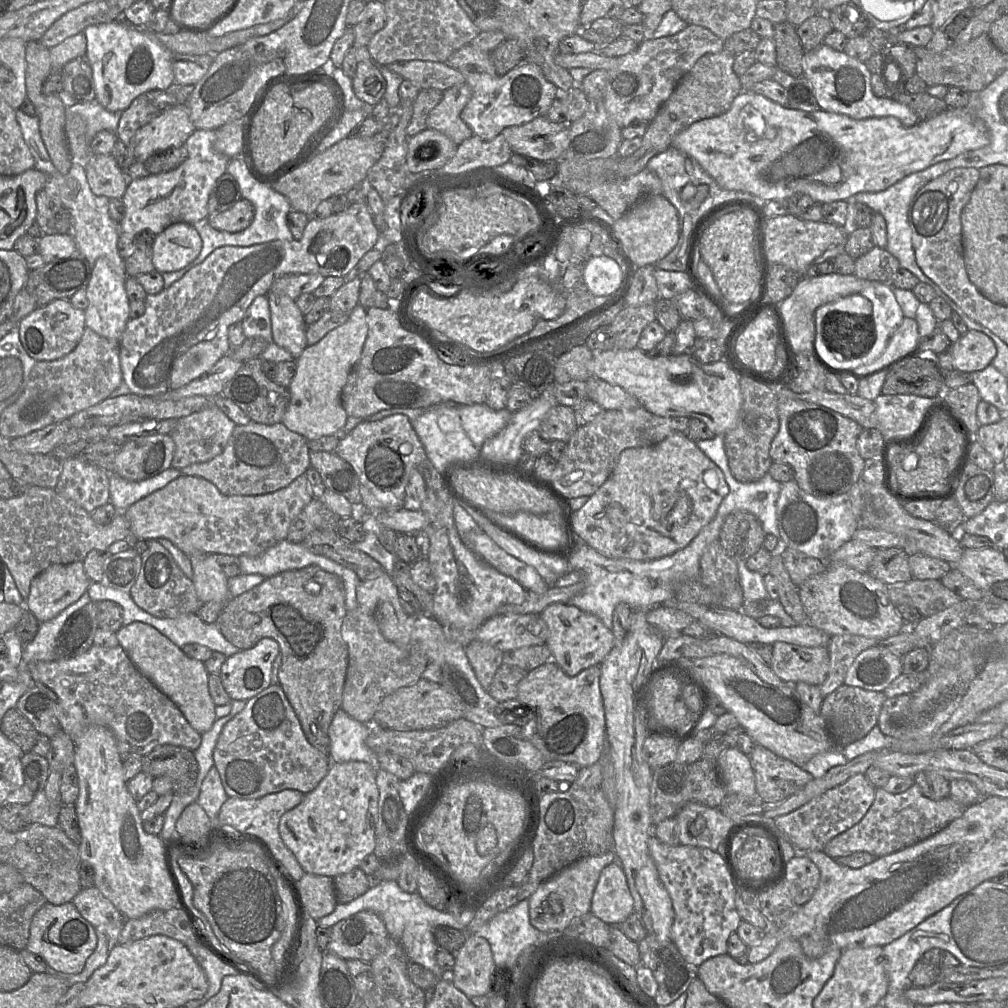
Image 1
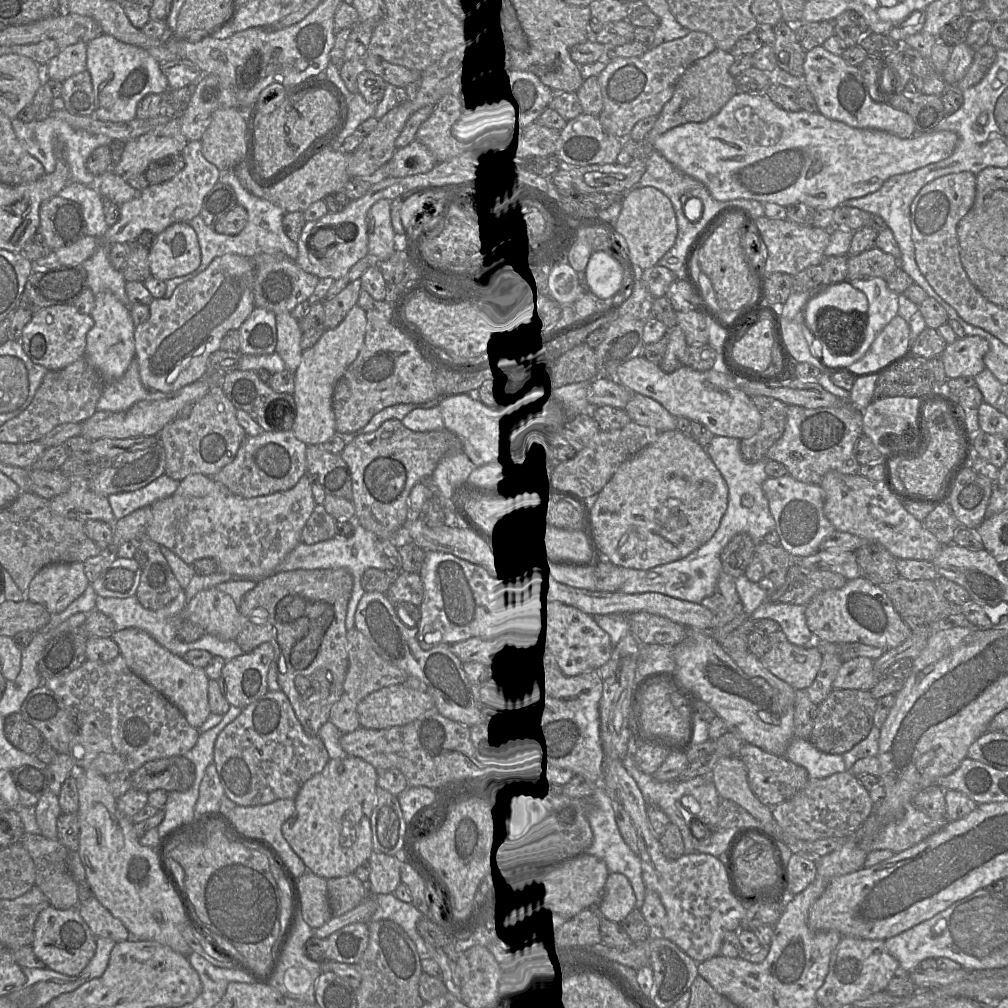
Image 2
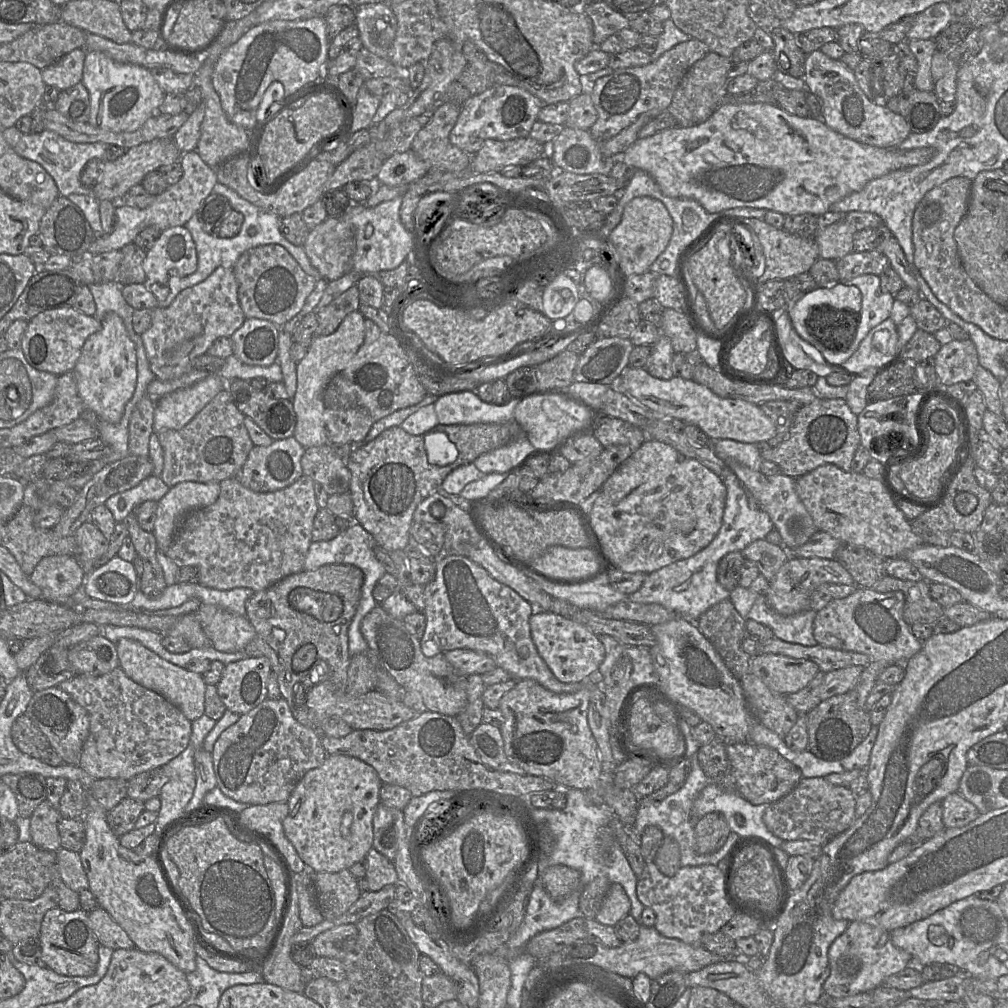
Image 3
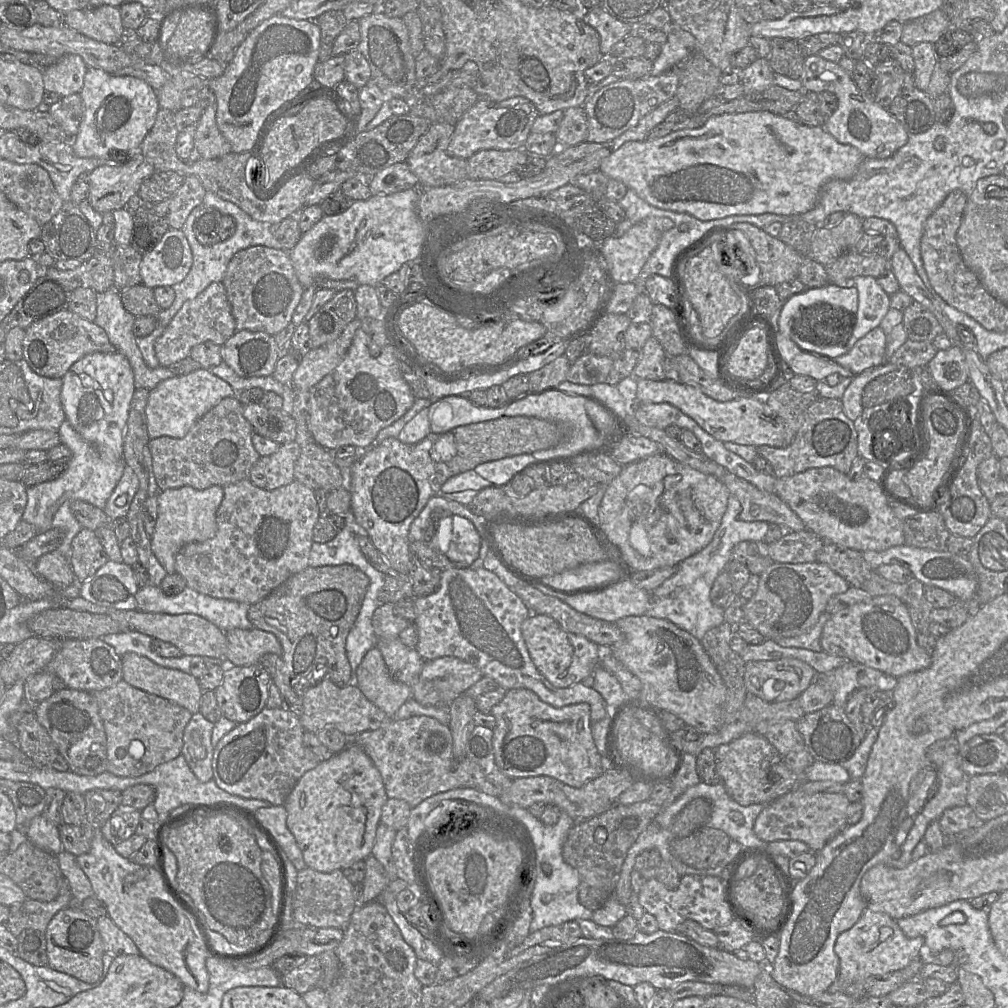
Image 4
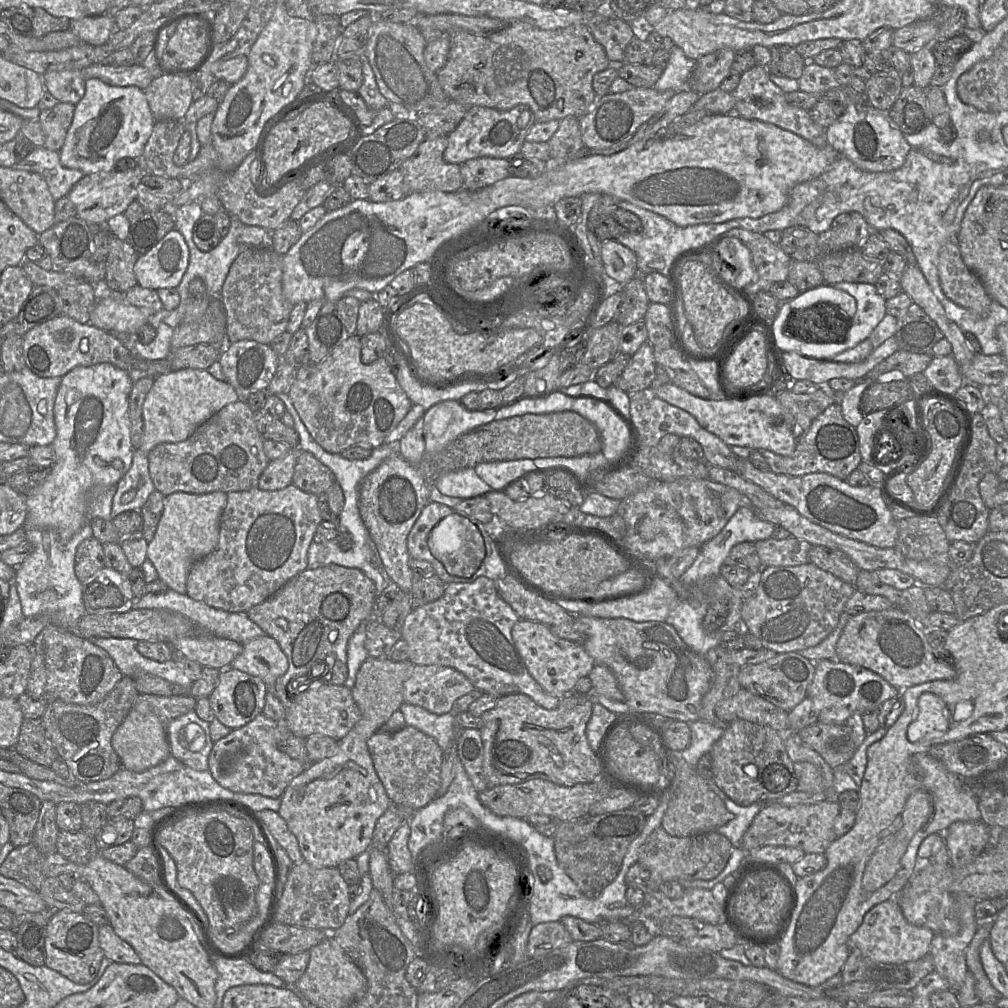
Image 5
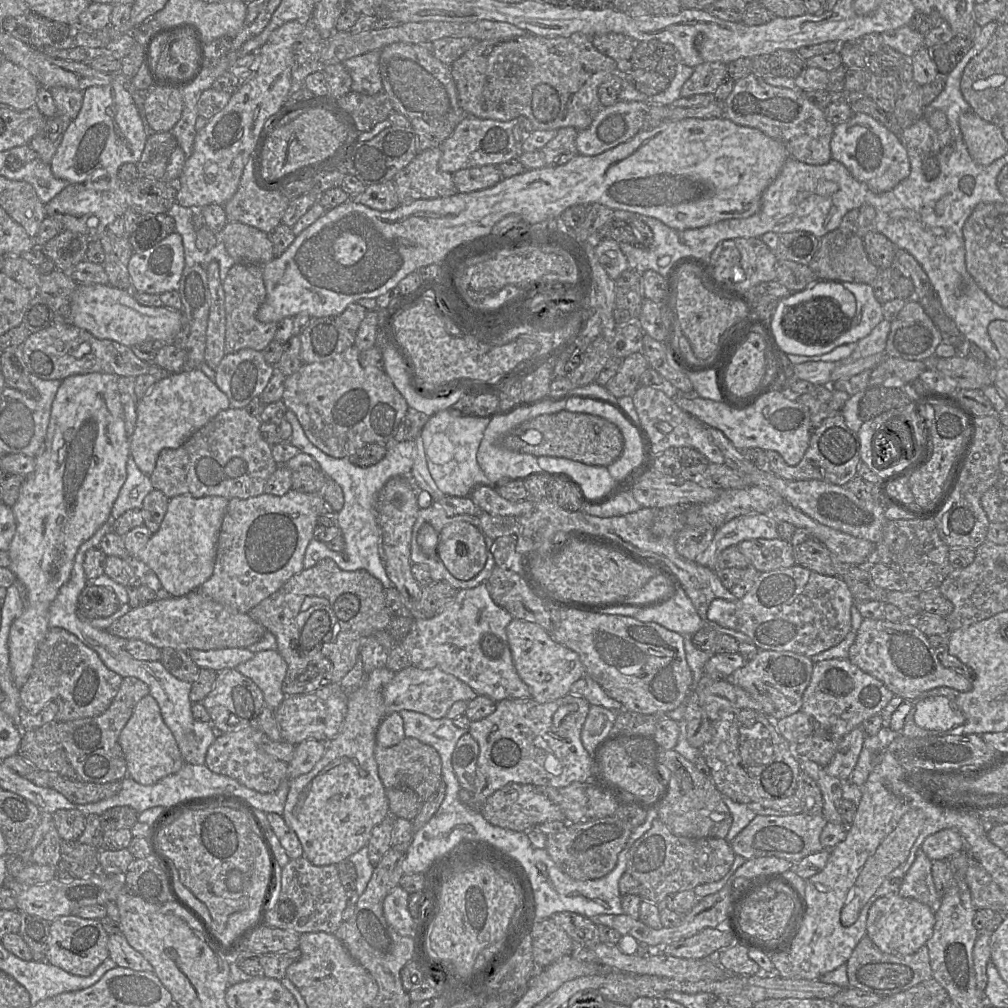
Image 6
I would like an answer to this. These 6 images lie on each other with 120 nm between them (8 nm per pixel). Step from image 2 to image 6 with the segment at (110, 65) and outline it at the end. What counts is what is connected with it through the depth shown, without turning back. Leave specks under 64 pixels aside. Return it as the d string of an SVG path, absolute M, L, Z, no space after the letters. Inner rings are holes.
M121 71L118 73L112 73L112 74L114 74L114 78L113 78L113 81L109 85L92 86L92 87L87 88L83 92L84 95L83 95L83 104L82 104L81 110L78 116L71 122L68 129L66 130L64 137L50 163L52 173L56 178L66 180L70 184L84 184L84 182L86 182L87 180L91 178L91 176L95 173L96 170L103 169L107 171L107 173L109 174L111 178L111 181L115 182L115 188L118 188L120 186L120 179L118 177L119 168L125 163L137 164L140 161L142 153L146 145L146 141L148 139L148 133L145 130L142 117L139 113L137 106L134 103L131 92L128 89L129 81L131 81L131 79L127 78Z

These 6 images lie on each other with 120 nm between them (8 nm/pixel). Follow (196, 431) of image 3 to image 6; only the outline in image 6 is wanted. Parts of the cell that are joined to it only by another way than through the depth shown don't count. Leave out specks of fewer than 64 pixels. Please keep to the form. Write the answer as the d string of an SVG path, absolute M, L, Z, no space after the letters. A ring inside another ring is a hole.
M230 407L219 412L181 447L166 448L160 452L155 469L149 476L153 489L161 491L169 499L178 495L188 495L194 498L222 496L227 500L248 499L265 493L265 484L279 465L273 459L271 446L261 436L261 423L261 420L250 415L246 408Z

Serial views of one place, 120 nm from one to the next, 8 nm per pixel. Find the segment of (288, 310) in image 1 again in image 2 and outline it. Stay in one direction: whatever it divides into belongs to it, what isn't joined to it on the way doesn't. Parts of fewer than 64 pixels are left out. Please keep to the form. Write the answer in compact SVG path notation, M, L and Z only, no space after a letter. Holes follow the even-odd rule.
M291 312L278 313L276 314L276 330L275 352L284 361L286 369L295 373L303 353L300 346L303 332L299 327L299 321L292 316Z

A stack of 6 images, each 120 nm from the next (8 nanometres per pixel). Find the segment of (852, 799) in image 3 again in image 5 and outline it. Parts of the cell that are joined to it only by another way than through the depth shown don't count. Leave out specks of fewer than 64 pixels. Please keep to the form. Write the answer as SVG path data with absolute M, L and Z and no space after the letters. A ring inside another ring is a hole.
M830 800L791 807L780 805L763 807L744 832L741 848L749 852L764 846L785 846L799 848L805 854L824 853L837 838L833 826L840 811L839 803Z

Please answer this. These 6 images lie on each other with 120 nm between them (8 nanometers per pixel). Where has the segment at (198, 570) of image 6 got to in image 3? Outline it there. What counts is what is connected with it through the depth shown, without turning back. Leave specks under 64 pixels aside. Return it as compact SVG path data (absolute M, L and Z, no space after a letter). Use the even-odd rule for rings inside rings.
M185 481L171 487L157 504L153 529L157 549L165 553L171 546L184 516L193 510L212 505L219 494L218 482Z

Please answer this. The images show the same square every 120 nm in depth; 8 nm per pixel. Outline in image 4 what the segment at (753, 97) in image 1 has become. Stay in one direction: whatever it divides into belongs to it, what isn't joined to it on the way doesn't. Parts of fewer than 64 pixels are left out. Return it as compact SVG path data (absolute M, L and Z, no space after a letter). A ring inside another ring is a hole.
M761 111L713 116L699 128L626 142L602 160L599 171L610 179L623 182L628 189L633 189L641 199L655 207L709 221L732 215L803 214L814 208L825 183L850 179L864 159L860 151L839 143L823 126L808 126L791 115Z

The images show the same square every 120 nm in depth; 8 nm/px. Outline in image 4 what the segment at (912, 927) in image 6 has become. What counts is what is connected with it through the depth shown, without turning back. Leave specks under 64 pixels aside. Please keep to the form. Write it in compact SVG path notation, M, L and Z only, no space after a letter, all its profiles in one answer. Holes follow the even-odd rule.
M865 909L860 919L849 930L842 932L838 936L834 945L834 952L839 958L839 977L843 979L845 988L869 977L902 970L918 958L928 959L925 949L924 938L906 937L896 920L884 912L877 912L871 909Z

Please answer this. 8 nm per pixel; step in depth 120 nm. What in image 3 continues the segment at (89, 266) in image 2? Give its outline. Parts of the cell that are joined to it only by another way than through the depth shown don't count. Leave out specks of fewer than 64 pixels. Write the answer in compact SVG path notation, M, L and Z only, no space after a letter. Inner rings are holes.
M116 281L104 284L88 285L96 303L95 317L102 321L109 312L118 314L126 327L131 340L135 343L136 332L133 329L133 313L135 309L130 306L122 296L122 287Z

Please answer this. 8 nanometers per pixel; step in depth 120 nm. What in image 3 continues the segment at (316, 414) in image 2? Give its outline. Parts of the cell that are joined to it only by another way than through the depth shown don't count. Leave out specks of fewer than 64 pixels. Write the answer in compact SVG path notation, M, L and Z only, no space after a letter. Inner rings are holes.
M359 310L353 311L344 318L332 334L316 337L304 358L297 363L297 388L292 398L297 423L293 436L304 448L328 443L324 424L324 390L333 376L342 371L355 356L364 338L365 318Z

